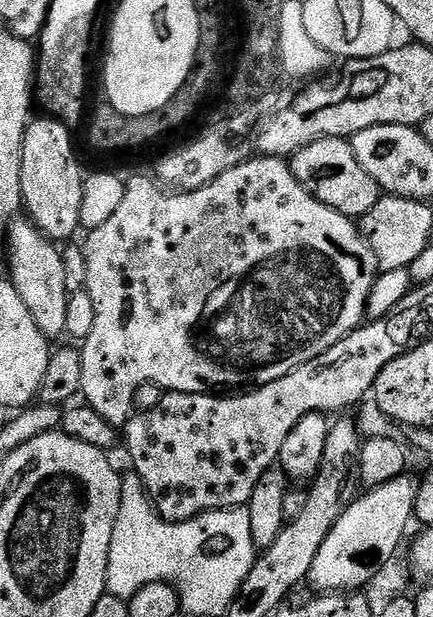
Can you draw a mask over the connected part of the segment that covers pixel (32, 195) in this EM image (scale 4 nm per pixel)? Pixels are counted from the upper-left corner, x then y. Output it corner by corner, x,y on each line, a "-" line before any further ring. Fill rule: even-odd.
39,116
28,121
25,140
23,141
23,159
21,160
21,192
23,193
23,204
30,221
35,227
52,242
56,244
66,243
75,233
80,233
81,227
81,196
83,195
83,183
85,181
84,171
79,171
79,166
71,162
75,150
71,147
72,131
64,126
62,122
56,122
53,118

